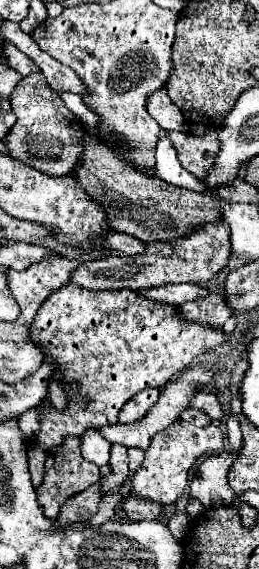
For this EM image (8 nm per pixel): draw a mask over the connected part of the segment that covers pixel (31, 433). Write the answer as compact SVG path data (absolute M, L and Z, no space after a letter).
M38 408L26 410L26 412L20 416L18 424L20 424L20 430L24 432L26 438L36 438L38 432L40 432L40 410L38 410Z

